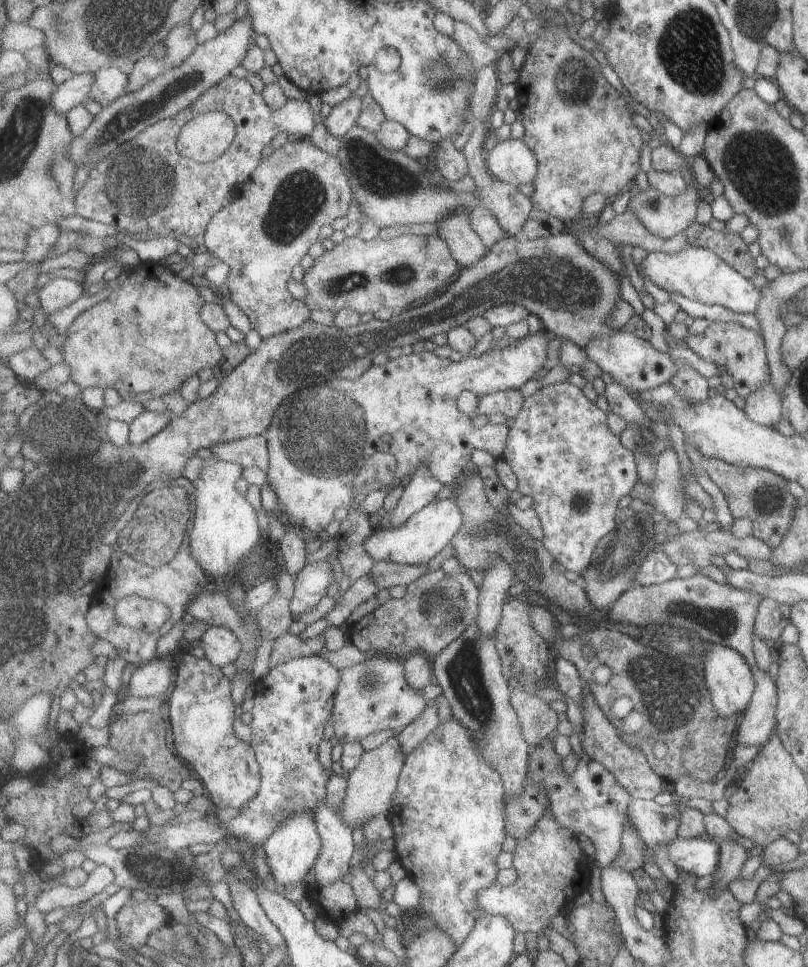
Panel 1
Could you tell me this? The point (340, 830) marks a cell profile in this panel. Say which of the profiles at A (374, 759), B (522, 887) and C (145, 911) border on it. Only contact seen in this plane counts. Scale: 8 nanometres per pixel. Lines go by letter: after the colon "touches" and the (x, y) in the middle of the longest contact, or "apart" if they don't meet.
A: touches (343, 820)
B: apart
C: apart

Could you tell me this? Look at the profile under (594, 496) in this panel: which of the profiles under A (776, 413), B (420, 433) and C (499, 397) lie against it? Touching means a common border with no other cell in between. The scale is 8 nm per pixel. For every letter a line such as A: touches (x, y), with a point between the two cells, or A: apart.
A: apart
B: touches (507, 442)
C: touches (521, 408)

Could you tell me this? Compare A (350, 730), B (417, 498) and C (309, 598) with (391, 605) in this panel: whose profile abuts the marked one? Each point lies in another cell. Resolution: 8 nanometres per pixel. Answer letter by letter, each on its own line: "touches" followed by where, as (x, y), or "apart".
A: touches (387, 656)
B: apart
C: apart

